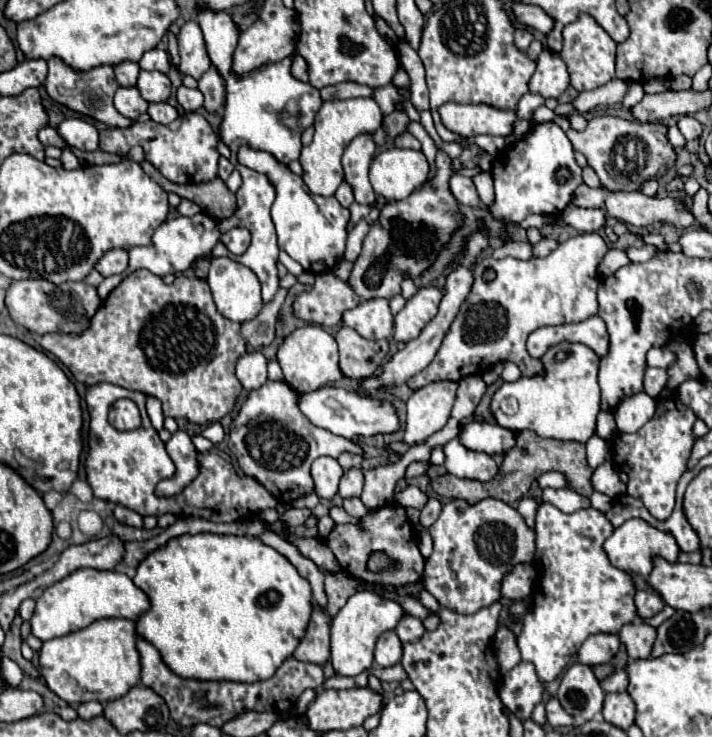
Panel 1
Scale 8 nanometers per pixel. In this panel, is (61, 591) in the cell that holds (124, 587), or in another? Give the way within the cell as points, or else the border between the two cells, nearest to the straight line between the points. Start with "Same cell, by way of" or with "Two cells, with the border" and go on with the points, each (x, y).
Same cell, by way of (63, 587)

